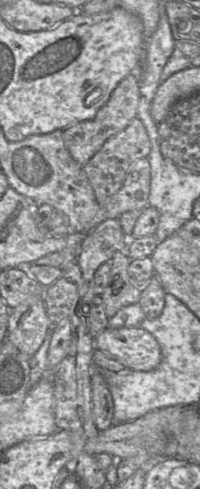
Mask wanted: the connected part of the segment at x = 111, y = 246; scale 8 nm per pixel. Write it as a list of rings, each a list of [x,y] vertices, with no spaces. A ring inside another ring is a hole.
[[[119,218],[107,219],[87,233],[79,253],[76,264],[83,274],[81,287],[75,305],[77,311],[81,306],[81,314],[88,316],[88,306],[96,295],[93,277],[96,270],[103,263],[109,262],[115,252],[126,250],[131,239],[122,230]]]

